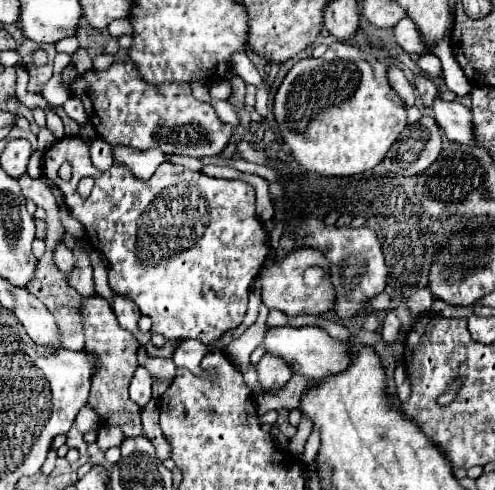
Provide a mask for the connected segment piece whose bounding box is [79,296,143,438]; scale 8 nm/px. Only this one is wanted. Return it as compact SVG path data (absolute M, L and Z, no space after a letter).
M91 296L85 298L83 308L79 310L81 318L83 318L83 332L85 332L85 350L91 354L95 354L99 368L97 374L93 376L93 384L91 384L91 396L89 396L89 404L91 408L103 418L103 422L107 426L117 426L125 432L125 436L139 436L143 434L141 428L141 416L139 416L139 406L131 402L129 398L129 384L131 384L131 374L137 370L139 362L137 362L137 350L139 350L139 342L133 338L131 332L123 330L115 318L115 312L111 310L109 302L101 296Z

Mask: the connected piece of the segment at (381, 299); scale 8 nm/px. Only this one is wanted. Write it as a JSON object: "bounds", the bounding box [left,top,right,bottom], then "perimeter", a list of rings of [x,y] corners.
{"bounds":[368,292,391,312],"perimeter":[[[383,292],[383,294],[379,294],[379,296],[375,296],[369,300],[368,309],[377,310],[377,312],[383,312],[383,310],[389,310],[391,308],[391,296],[387,294],[387,292]]]}

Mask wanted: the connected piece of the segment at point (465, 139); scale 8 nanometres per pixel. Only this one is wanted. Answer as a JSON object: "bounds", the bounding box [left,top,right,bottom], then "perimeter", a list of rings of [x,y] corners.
{"bounds":[433,96,477,146],"perimeter":[[[439,96],[433,100],[433,116],[437,124],[443,128],[445,136],[459,144],[477,146],[475,134],[473,134],[473,122],[471,122],[471,110],[459,104],[457,100],[445,102]]]}

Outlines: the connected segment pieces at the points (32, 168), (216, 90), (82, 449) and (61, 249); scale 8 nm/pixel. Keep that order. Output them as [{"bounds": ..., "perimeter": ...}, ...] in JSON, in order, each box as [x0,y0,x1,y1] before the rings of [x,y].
[{"bounds":[27,152,42,178],"perimeter":[[[35,152],[35,154],[30,157],[27,165],[27,174],[31,178],[39,178],[39,175],[42,172],[41,158],[42,154],[40,154],[39,152]]]},{"bounds":[211,80,233,100],"perimeter":[[[219,80],[219,82],[211,84],[211,96],[215,100],[229,100],[231,94],[233,94],[233,88],[231,88],[231,84],[227,80]]]},{"bounds":[67,424,89,470],"perimeter":[[[73,424],[67,436],[67,446],[69,448],[77,448],[79,450],[79,460],[71,466],[71,470],[77,470],[79,466],[83,466],[89,460],[89,452],[87,452],[87,442],[83,440],[83,434],[77,430],[77,426]]]},{"bounds":[55,244,75,274],"perimeter":[[[59,244],[55,250],[55,262],[59,266],[59,270],[63,270],[65,274],[69,274],[75,268],[75,256],[71,250],[65,248],[65,244]]]}]

